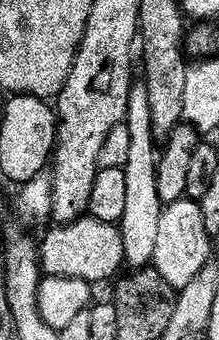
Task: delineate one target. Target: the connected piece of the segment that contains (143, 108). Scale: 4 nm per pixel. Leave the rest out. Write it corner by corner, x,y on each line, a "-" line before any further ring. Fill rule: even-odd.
135,83
131,87
124,123
128,127
128,135
132,135
132,148
125,168
128,179
128,199
124,202
124,215
120,228
124,239
126,265
131,270
137,271
147,268
154,260
156,239
160,236
160,219
164,208
160,199
160,191
156,187
160,149
154,140
152,106
149,103
145,84

